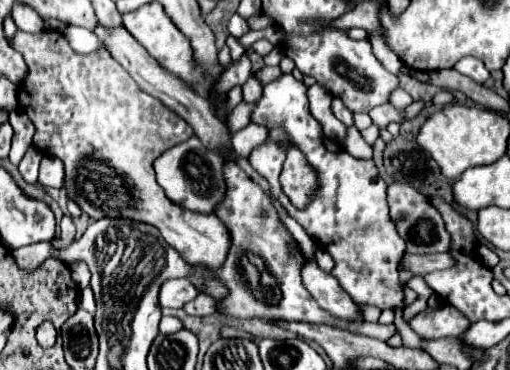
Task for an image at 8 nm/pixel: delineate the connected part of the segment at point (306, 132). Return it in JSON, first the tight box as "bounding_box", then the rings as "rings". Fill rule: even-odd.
{"bounding_box":[248,74,406,308],"rings":[[[282,74],[280,78],[276,78],[274,82],[264,86],[264,96],[256,102],[256,110],[252,114],[252,120],[258,124],[268,126],[270,136],[274,138],[270,144],[262,144],[258,148],[254,148],[254,152],[250,154],[248,162],[252,164],[254,170],[258,170],[272,186],[274,196],[280,200],[280,204],[288,210],[288,214],[312,236],[316,236],[320,240],[320,244],[332,254],[334,258],[334,268],[332,274],[338,278],[340,286],[350,294],[350,298],[354,302],[368,302],[368,304],[376,304],[380,308],[394,308],[394,306],[402,306],[402,284],[398,280],[398,262],[406,250],[406,242],[402,240],[402,236],[398,236],[396,224],[390,218],[390,208],[386,202],[386,184],[384,180],[378,176],[378,170],[374,166],[372,160],[356,160],[352,158],[346,150],[337,142],[331,142],[324,136],[322,126],[312,118],[310,110],[308,110],[308,88],[302,80],[296,80],[292,74]],[[282,140],[286,144],[292,144],[296,148],[300,148],[306,162],[314,168],[316,178],[318,178],[318,188],[310,200],[310,204],[300,210],[296,208],[290,198],[284,194],[284,190],[280,188],[280,172],[282,172],[282,164],[286,158],[286,152],[282,146],[278,146],[276,142]]]}

